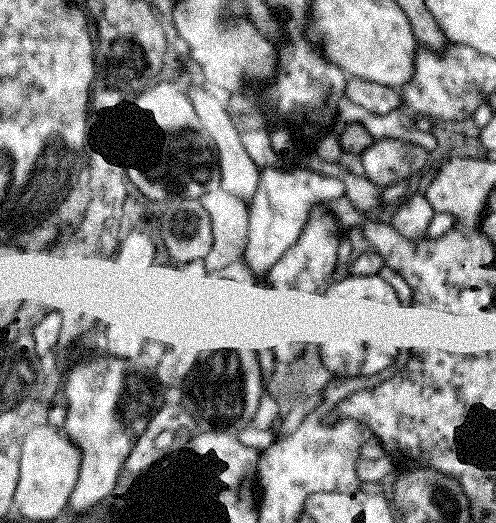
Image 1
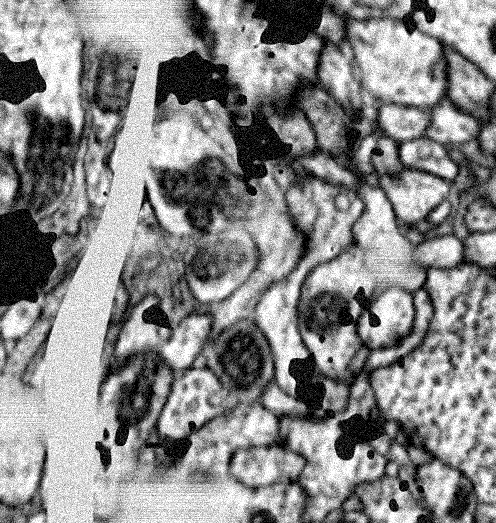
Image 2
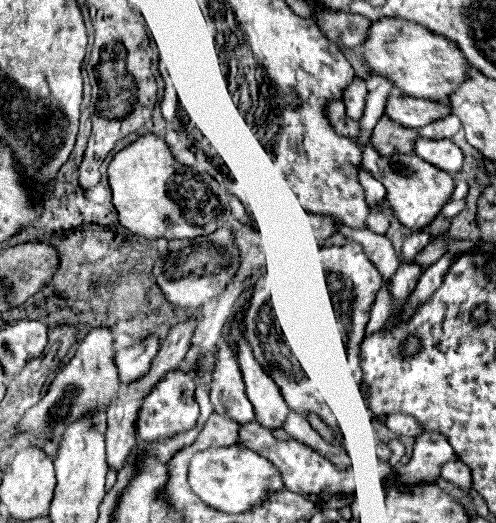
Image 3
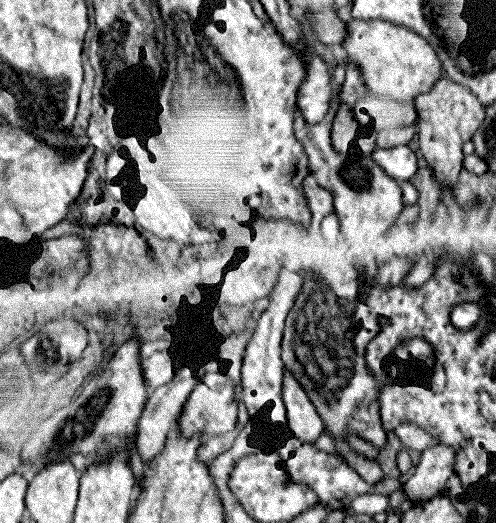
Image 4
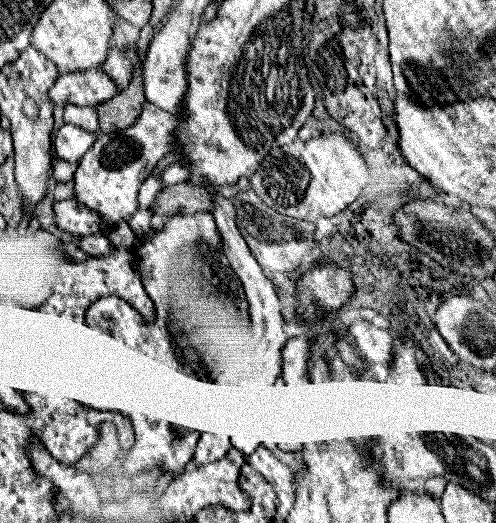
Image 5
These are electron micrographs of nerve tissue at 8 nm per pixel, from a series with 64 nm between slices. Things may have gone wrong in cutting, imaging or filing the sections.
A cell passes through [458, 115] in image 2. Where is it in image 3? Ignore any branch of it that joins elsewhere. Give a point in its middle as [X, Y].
[446, 129]

